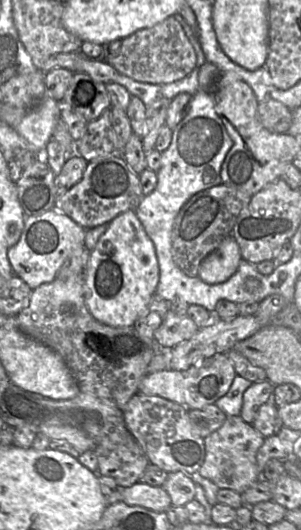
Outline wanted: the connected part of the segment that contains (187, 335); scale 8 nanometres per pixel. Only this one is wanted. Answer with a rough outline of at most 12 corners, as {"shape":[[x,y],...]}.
{"shape":[[171,309],[155,340],[173,348],[189,340],[199,327]]}

